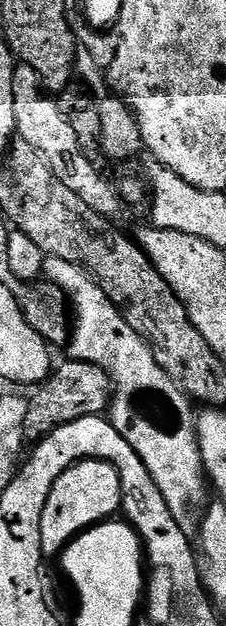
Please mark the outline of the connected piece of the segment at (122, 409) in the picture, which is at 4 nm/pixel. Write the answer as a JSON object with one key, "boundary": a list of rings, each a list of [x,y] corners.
{"boundary":[[[47,257],[44,274],[63,290],[72,307],[69,357],[96,364],[110,375],[114,396],[110,399],[108,420],[114,431],[120,432],[136,448],[136,456],[144,460],[144,468],[156,480],[160,496],[168,500],[168,512],[172,512],[176,524],[180,524],[185,534],[197,535],[208,505],[208,479],[202,469],[196,410],[191,399],[160,368],[150,343],[126,323],[122,313],[86,271],[68,260]]]}

